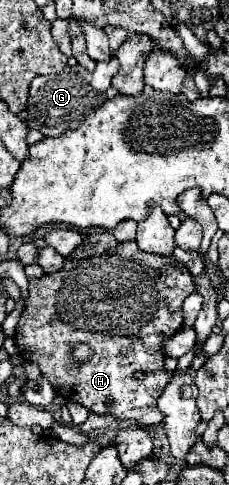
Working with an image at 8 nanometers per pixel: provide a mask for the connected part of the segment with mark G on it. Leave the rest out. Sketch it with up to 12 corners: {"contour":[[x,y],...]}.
{"contour":[[116,55],[36,77],[28,127],[62,135],[106,101]]}

